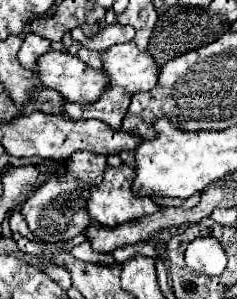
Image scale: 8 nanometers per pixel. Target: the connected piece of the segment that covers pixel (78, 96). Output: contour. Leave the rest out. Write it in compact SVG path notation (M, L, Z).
M47 52L37 60L37 76L45 88L59 92L67 102L89 104L107 88L103 70L93 70L69 52Z

